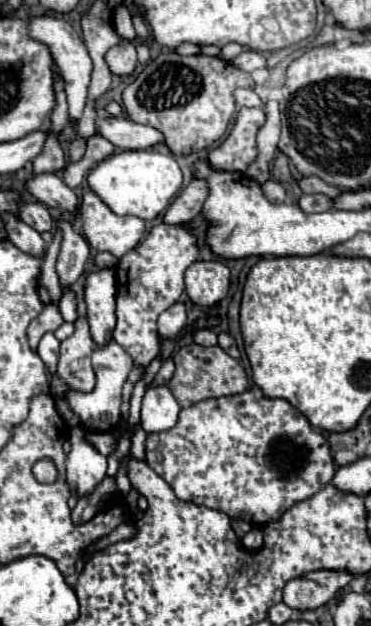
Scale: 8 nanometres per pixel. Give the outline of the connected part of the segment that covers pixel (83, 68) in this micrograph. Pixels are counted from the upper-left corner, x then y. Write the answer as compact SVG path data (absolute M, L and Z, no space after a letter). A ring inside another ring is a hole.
M34 16L34 18L30 18L28 32L30 32L30 38L48 46L48 50L50 50L64 82L66 82L66 94L68 94L68 104L70 104L70 124L76 126L80 116L82 116L84 104L86 104L88 84L90 84L90 74L92 74L92 60L90 60L90 54L86 50L86 44L82 42L78 32L66 20L56 18L56 16Z

